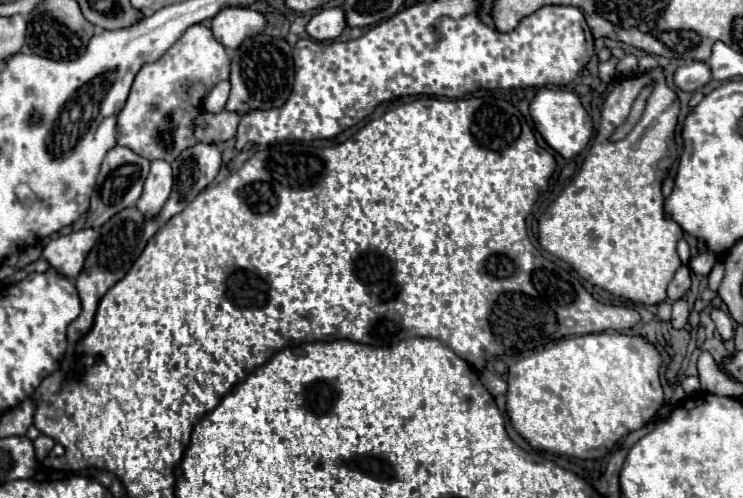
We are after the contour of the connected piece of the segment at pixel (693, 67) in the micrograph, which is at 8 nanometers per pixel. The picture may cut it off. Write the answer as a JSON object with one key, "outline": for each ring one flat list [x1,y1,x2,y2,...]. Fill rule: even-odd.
{"outline":[[701,61,677,67,673,73,673,83,681,91,691,91,691,93,707,85,709,79,711,79,711,69,707,69,707,63,701,63]]}

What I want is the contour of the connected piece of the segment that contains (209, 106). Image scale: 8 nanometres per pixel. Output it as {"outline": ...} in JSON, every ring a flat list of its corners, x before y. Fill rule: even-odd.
{"outline":[[221,81,217,83,203,99,203,109,209,113,219,113,225,109,227,103,227,95,229,95,229,81]]}

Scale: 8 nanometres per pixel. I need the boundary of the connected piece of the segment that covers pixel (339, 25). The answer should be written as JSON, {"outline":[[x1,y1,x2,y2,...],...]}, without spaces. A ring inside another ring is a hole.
{"outline":[[329,7,329,9,321,9,311,17,311,21,307,23,307,33,317,41,333,41,341,35,345,27,347,27,345,9]]}

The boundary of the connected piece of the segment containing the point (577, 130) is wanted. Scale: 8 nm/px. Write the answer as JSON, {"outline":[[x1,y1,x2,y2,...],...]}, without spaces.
{"outline":[[539,89,529,103,529,115,535,123,535,129,543,135,543,139,565,159,577,157,583,147,589,143,593,135,593,121,581,105,581,99,573,91,565,89]]}

